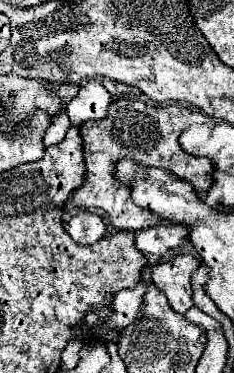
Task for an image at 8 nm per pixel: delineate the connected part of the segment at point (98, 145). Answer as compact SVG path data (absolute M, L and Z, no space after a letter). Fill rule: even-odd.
M128 97L112 101L108 107L108 115L104 119L86 121L80 125L80 135L84 141L84 159L86 159L86 181L72 195L74 205L80 209L102 209L110 219L110 223L118 229L138 231L158 225L160 219L148 209L136 207L130 199L130 189L114 177L112 165L124 157L132 157L142 165L170 169L174 175L194 183L194 189L198 193L206 193L214 183L212 161L208 157L196 157L186 153L178 143L182 131L196 123L214 125L216 121L196 109L180 105L148 105L140 99L128 99Z

